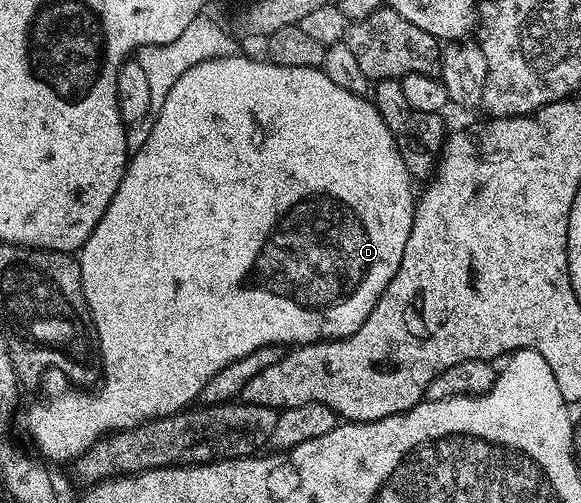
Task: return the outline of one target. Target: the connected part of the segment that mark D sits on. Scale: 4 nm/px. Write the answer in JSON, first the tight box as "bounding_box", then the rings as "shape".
{"bounding_box":[27,54,417,462],"shape":[[[238,54],[229,57],[213,57],[212,60],[203,61],[193,66],[187,73],[182,74],[180,81],[165,96],[163,108],[154,117],[153,130],[149,134],[148,140],[127,161],[123,184],[117,186],[117,194],[113,194],[113,202],[109,202],[105,214],[101,214],[101,222],[97,222],[93,234],[89,234],[87,241],[77,252],[85,298],[91,311],[91,318],[95,322],[97,355],[101,361],[101,383],[94,389],[94,391],[96,390],[95,396],[79,396],[78,392],[80,391],[76,387],[65,383],[63,376],[59,375],[58,372],[50,371],[41,385],[42,391],[47,391],[47,397],[40,404],[31,404],[27,408],[27,432],[31,435],[36,450],[44,456],[44,458],[42,457],[44,461],[67,460],[67,462],[74,462],[81,454],[90,450],[97,441],[104,439],[110,433],[124,432],[126,428],[136,428],[139,424],[146,424],[149,420],[165,418],[166,416],[172,416],[175,412],[184,411],[202,397],[205,382],[209,382],[209,378],[213,378],[213,374],[217,374],[217,370],[225,370],[225,366],[229,366],[229,362],[237,362],[237,358],[245,358],[245,354],[253,354],[253,350],[261,350],[261,346],[266,344],[298,346],[301,344],[315,344],[319,340],[340,340],[346,336],[352,336],[365,322],[365,318],[369,318],[369,314],[373,310],[373,306],[377,306],[385,286],[389,286],[393,274],[397,274],[397,266],[401,266],[403,247],[409,238],[409,230],[413,226],[417,192],[416,189],[411,189],[413,177],[409,174],[409,170],[397,150],[397,142],[389,136],[389,126],[385,126],[381,114],[366,95],[359,95],[351,93],[347,89],[342,89],[335,82],[331,82],[325,72],[318,68],[272,64],[263,58],[254,60],[251,56]]]}

